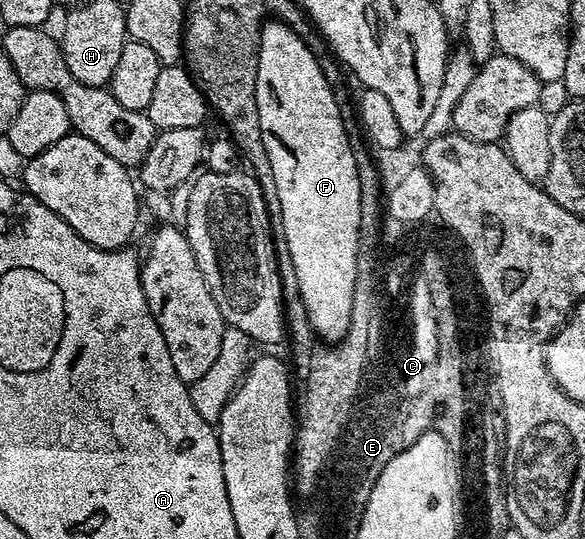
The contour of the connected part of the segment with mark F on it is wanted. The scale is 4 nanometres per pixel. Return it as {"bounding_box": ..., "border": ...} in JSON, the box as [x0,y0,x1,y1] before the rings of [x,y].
{"bounding_box":[255,18,363,337],"border":[[[279,18],[272,19],[272,24],[267,24],[258,33],[259,61],[256,64],[257,78],[255,79],[255,93],[257,94],[257,118],[261,118],[261,142],[265,142],[265,154],[269,154],[269,166],[273,166],[273,182],[277,190],[277,198],[281,206],[281,218],[283,219],[282,240],[287,244],[285,253],[289,258],[289,266],[297,274],[297,286],[301,294],[301,302],[307,311],[307,321],[312,333],[316,328],[323,331],[323,336],[337,337],[339,333],[346,335],[350,326],[350,312],[353,310],[353,298],[355,279],[358,276],[359,265],[359,233],[363,223],[363,208],[361,206],[361,182],[357,174],[357,162],[353,162],[353,153],[349,146],[349,138],[342,126],[341,114],[338,113],[334,95],[331,93],[331,85],[326,81],[319,65],[319,57],[311,48],[294,32],[290,23],[284,23]]]}

